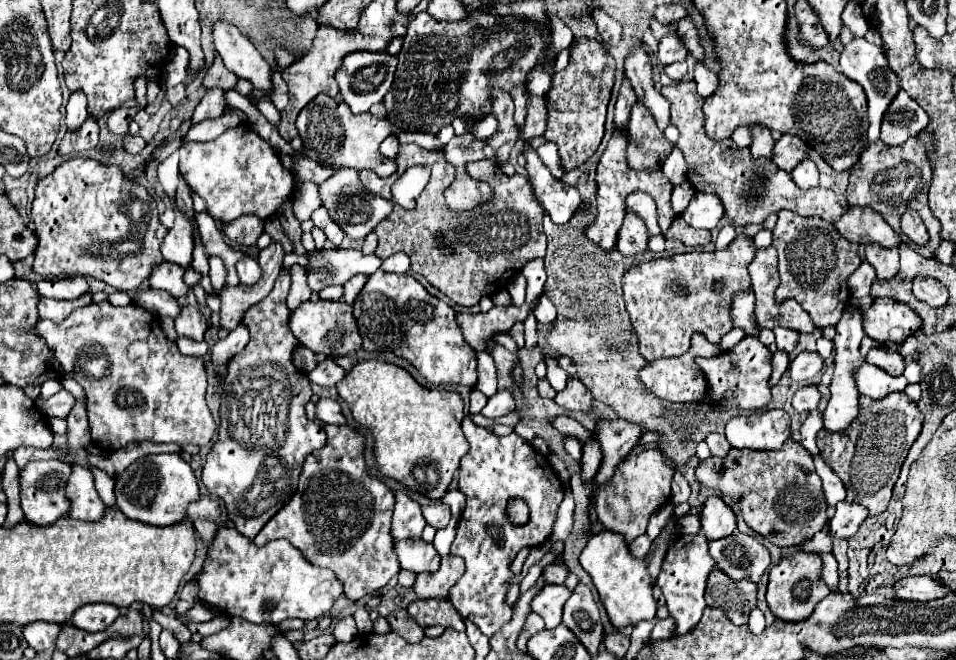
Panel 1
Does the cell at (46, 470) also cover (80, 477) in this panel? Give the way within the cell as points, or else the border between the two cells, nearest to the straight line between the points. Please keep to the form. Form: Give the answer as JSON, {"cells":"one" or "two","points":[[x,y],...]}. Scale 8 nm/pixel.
{"cells":"two","points":[[67,516],[69,509],[69,501],[68,498],[65,496],[65,486],[67,485],[69,474],[72,470],[72,466]]}

